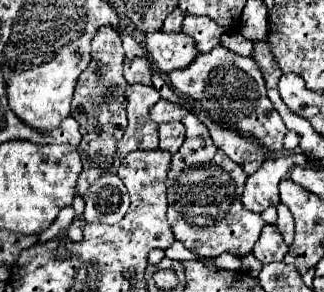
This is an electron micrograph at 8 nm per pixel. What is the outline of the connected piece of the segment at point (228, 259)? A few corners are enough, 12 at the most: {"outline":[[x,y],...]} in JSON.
{"outline":[[222,254],[214,262],[224,270],[240,270],[242,258]]}

